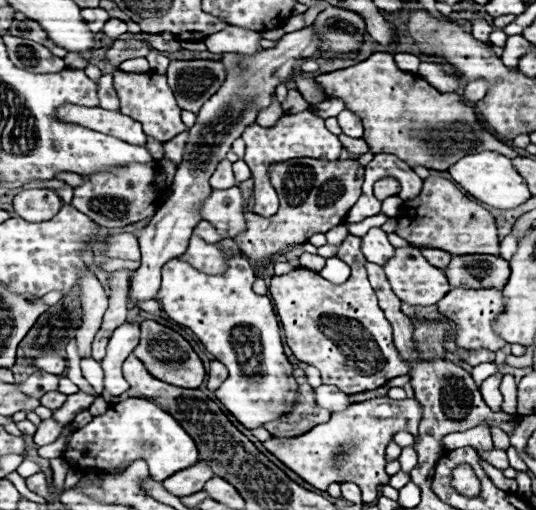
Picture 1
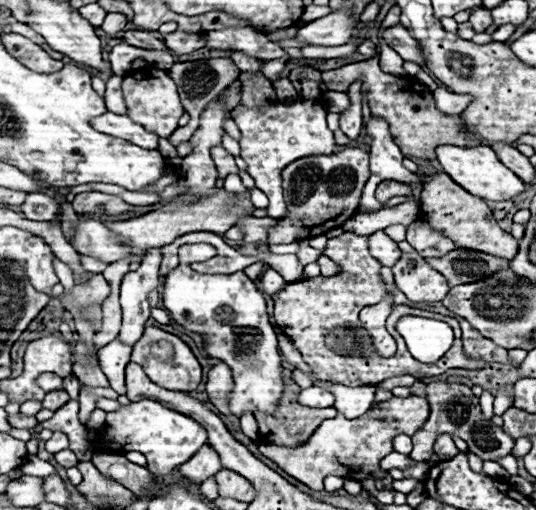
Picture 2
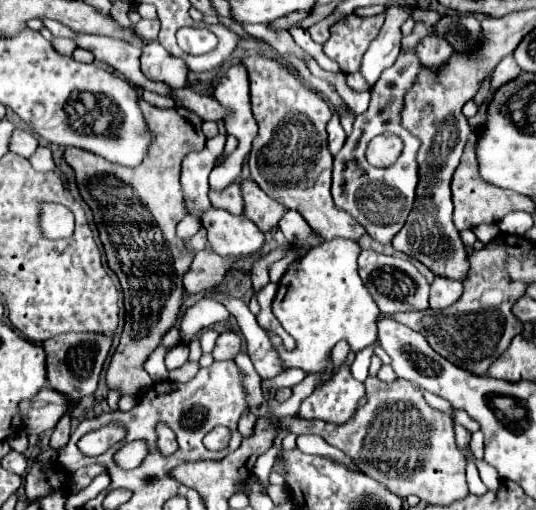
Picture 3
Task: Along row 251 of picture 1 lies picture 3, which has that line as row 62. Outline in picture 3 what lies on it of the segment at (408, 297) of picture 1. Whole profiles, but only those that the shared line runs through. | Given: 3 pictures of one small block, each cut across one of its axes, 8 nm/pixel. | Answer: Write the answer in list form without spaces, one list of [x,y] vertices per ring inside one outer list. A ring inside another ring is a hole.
[[[414,48],[410,52],[402,52],[392,68],[382,72],[378,78],[378,84],[370,90],[372,100],[364,114],[354,118],[354,130],[348,136],[344,148],[334,158],[332,168],[332,196],[338,208],[350,212],[368,232],[370,238],[374,238],[380,244],[390,244],[392,238],[400,232],[400,228],[406,222],[406,216],[410,214],[412,202],[414,202],[414,190],[418,184],[418,172],[416,172],[416,152],[418,152],[418,140],[410,136],[400,126],[398,112],[402,108],[402,96],[406,94],[406,88],[414,82],[414,76],[418,74],[418,68],[422,68],[420,60],[414,56]],[[382,132],[392,132],[400,136],[404,142],[404,150],[400,158],[388,166],[388,168],[374,168],[366,160],[366,148],[372,138],[376,138]]]

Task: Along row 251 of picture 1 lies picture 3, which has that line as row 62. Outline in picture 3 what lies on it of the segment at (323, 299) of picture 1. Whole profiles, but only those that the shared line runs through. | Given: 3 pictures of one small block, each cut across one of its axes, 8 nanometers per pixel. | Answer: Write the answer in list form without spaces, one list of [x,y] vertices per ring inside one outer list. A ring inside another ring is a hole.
[[[350,14],[332,26],[332,36],[324,44],[324,54],[340,64],[344,74],[358,72],[362,56],[370,42],[378,36],[384,24],[384,14],[356,16]]]

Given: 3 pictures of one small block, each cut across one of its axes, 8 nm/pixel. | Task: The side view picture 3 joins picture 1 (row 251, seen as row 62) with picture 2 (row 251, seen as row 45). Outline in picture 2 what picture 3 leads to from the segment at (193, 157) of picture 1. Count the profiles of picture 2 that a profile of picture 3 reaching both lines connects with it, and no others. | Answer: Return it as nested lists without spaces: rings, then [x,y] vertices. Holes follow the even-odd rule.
[[[150,248],[146,250],[140,268],[122,278],[120,302],[124,310],[124,320],[122,320],[122,330],[118,334],[118,340],[122,340],[122,344],[130,346],[136,344],[146,330],[146,322],[150,318],[148,292],[160,288],[158,282],[160,262],[162,262],[160,248]]]

